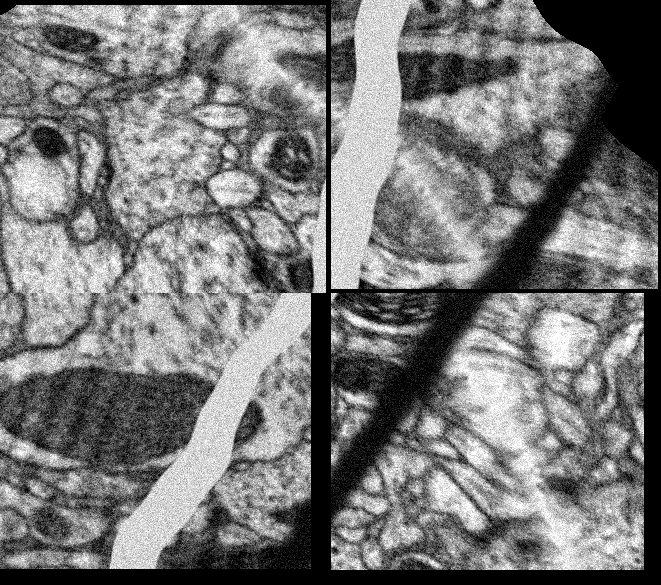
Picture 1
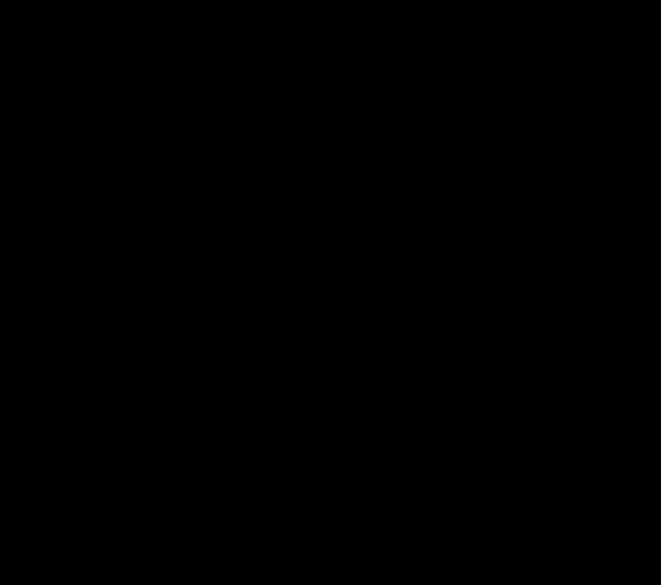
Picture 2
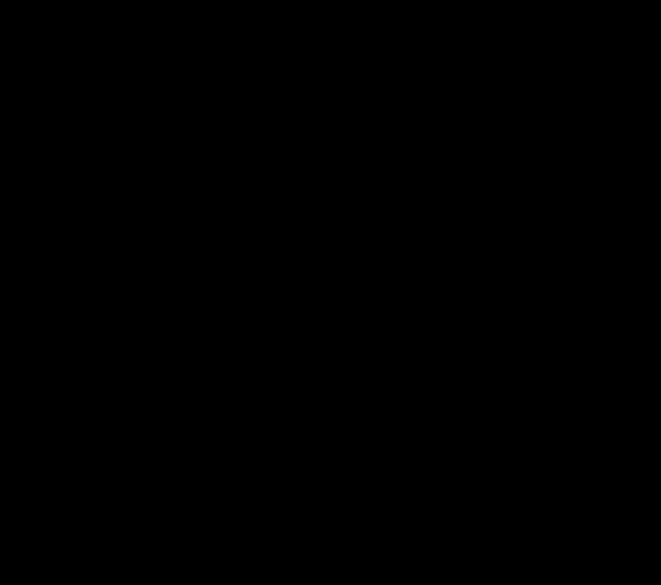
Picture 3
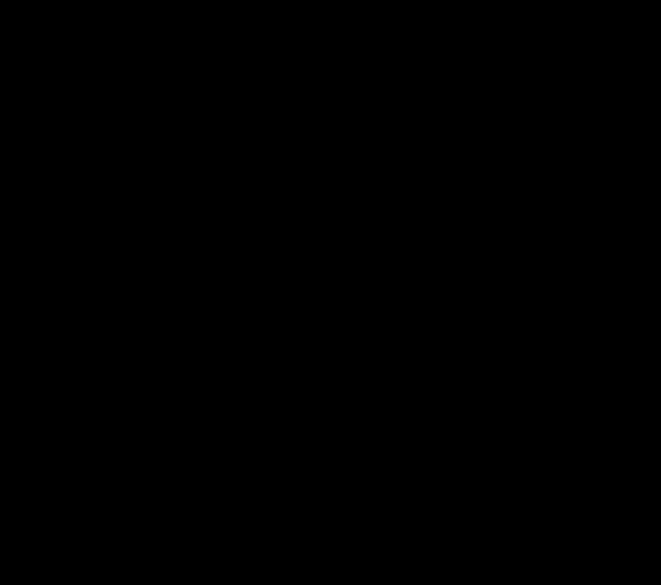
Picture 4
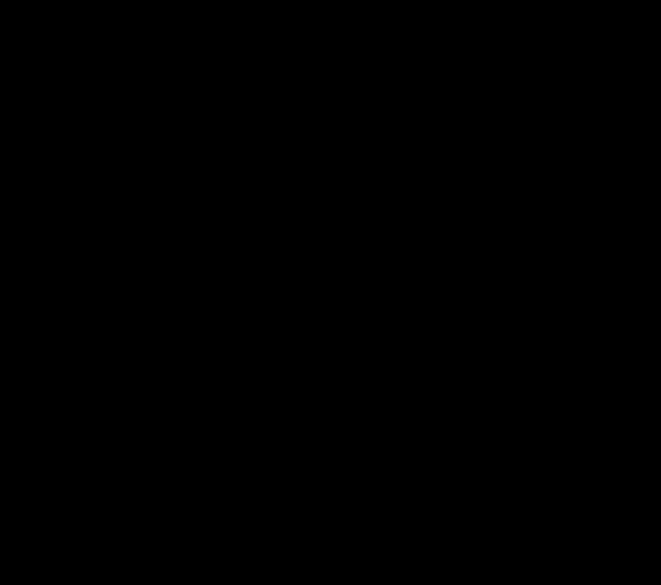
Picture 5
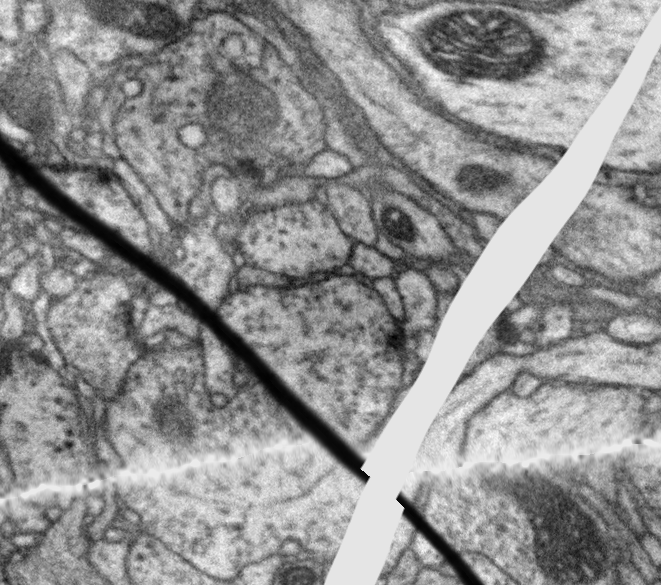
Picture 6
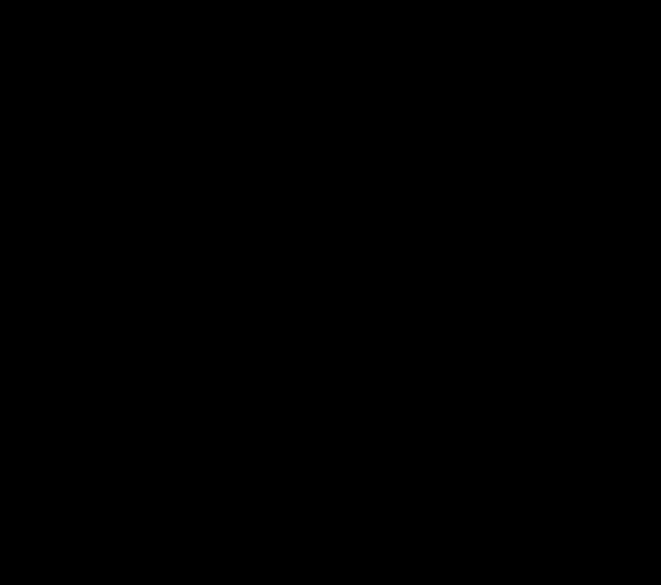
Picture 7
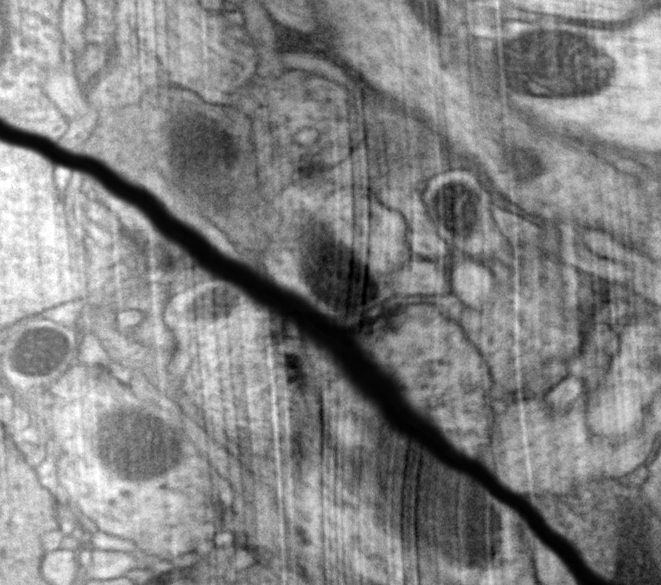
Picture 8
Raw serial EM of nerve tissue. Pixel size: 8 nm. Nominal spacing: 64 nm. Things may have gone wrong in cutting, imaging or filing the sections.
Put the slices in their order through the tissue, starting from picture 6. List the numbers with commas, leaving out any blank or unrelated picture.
6, 8, 1

